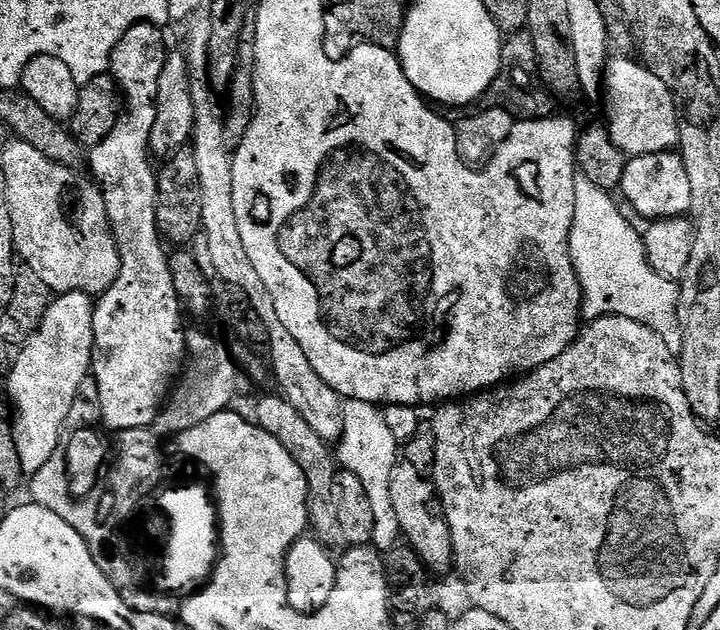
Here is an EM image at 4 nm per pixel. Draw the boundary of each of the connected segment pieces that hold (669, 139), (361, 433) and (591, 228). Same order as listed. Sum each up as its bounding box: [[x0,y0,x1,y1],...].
[[602,55,680,156],[338,400,402,554],[570,179,682,353]]

